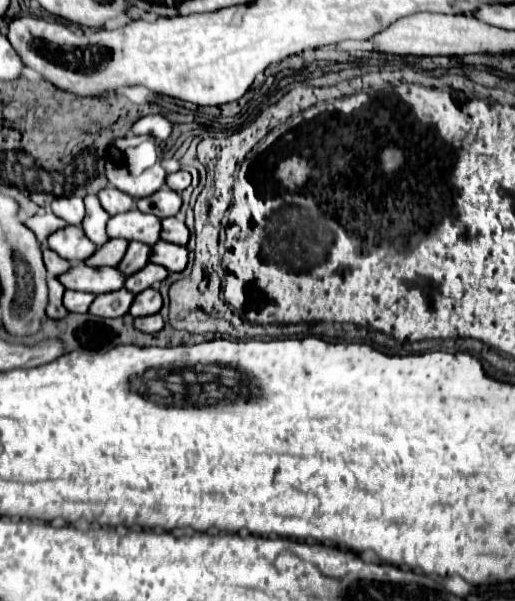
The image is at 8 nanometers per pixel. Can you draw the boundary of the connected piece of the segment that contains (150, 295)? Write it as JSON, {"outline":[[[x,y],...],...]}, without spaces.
{"outline":[[[145,289],[139,295],[135,295],[129,313],[133,317],[145,317],[145,315],[159,313],[159,309],[161,309],[161,295],[159,295],[159,291],[157,289]]]}

